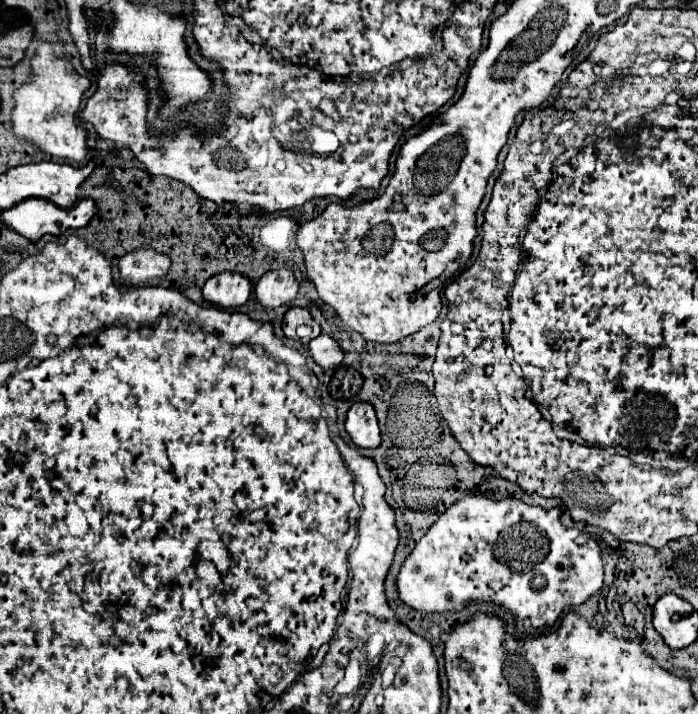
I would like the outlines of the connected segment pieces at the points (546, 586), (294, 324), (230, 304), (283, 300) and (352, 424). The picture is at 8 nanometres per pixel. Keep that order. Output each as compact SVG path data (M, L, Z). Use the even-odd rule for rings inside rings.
M464 496L462 500L458 500L456 504L452 504L436 522L434 526L428 530L428 534L416 544L416 548L412 550L412 554L406 558L406 562L400 568L398 574L398 592L400 592L400 600L406 602L410 608L420 610L420 612L450 612L450 610L460 610L464 608L470 600L484 600L484 602L492 602L498 604L502 608L508 608L510 612L514 612L514 616L518 620L528 618L532 628L542 628L542 626L552 626L558 616L566 610L566 608L574 608L580 606L582 602L586 602L592 594L596 594L602 588L602 580L604 580L604 568L602 568L602 558L600 558L600 546L594 538L588 540L580 540L582 532L576 528L566 528L560 522L560 510L552 508L552 510L544 510L540 506L528 506L522 500L516 498L504 498L504 500L492 500L486 496Z
M296 306L290 308L290 310L284 314L282 330L284 330L284 334L286 334L288 338L296 338L296 328L302 326L302 324L306 324L306 326L312 328L312 338L320 336L320 326L318 326L318 322L310 316L310 312L308 312L306 308L296 308Z
M220 272L204 284L204 298L222 308L236 308L248 302L252 282L238 272Z
M270 270L258 280L254 294L264 308L278 308L296 298L298 286L300 284L292 270Z
M356 402L348 410L346 430L356 446L360 448L378 448L380 430L374 406L370 402Z

